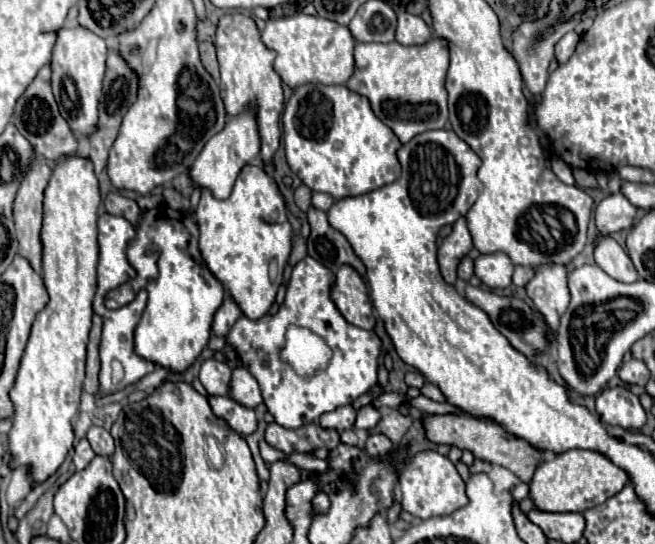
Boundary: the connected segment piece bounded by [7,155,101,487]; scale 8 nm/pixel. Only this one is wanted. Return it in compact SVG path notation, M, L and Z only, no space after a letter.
M69 157L61 161L49 179L49 185L45 189L45 219L41 229L41 241L43 241L43 281L49 293L49 303L43 311L37 313L37 319L33 323L25 355L21 359L21 367L15 379L15 385L9 393L15 415L13 415L13 427L9 431L9 469L25 467L31 477L31 487L47 481L55 471L63 465L67 459L69 449L73 447L73 419L79 413L79 401L81 401L81 387L85 379L85 347L89 339L91 329L91 301L97 287L97 209L101 205L99 185L97 177L93 173L93 163L87 157Z

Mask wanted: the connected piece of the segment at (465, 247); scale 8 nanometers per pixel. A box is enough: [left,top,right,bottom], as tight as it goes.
[439,217,473,285]

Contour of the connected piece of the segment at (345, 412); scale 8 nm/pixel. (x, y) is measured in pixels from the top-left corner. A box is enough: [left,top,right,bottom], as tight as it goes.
[319,405,357,431]

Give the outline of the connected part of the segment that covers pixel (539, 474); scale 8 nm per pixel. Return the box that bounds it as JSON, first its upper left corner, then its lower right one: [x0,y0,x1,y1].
[529,449,629,513]

